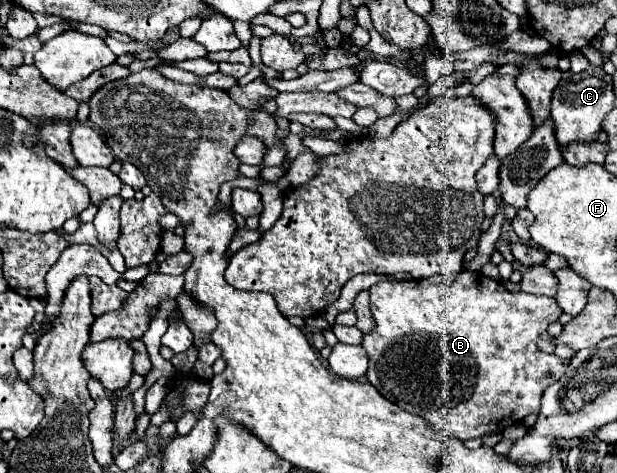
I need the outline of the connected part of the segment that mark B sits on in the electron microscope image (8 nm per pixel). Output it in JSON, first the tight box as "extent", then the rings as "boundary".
{"extent":[362,273,566,439],"boundary":[[[458,273],[454,275],[444,275],[438,279],[420,279],[420,281],[384,281],[384,283],[376,283],[370,287],[370,309],[372,315],[376,319],[376,329],[366,333],[362,339],[362,347],[368,353],[368,373],[366,379],[380,391],[382,397],[386,397],[390,403],[398,405],[400,409],[412,413],[412,415],[420,415],[424,417],[438,433],[446,435],[446,437],[456,437],[456,439],[476,439],[476,437],[484,437],[484,435],[492,435],[492,433],[500,433],[502,429],[520,423],[526,415],[530,413],[538,413],[540,411],[540,399],[542,393],[546,391],[546,387],[550,387],[552,383],[556,383],[564,371],[566,371],[566,359],[558,357],[556,353],[544,353],[536,343],[540,339],[542,333],[546,333],[548,325],[558,321],[558,317],[562,315],[560,305],[556,303],[554,297],[544,297],[544,295],[530,295],[524,291],[512,293],[508,289],[504,289],[498,281],[490,279],[490,277],[482,277],[480,273],[462,273],[458,279]]]}

